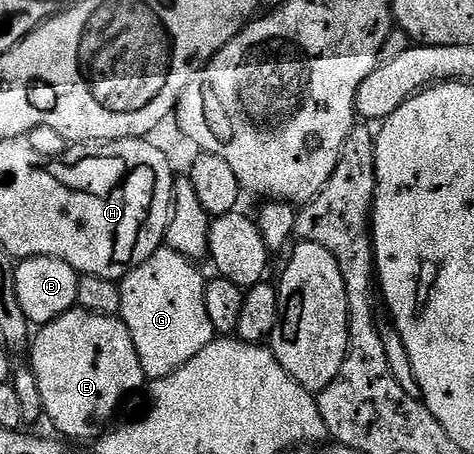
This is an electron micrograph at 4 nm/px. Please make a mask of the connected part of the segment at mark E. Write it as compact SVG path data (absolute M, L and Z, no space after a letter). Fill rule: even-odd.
M72 309L36 331L29 343L29 366L41 389L44 416L51 418L60 436L89 438L95 431L95 419L109 418L130 391L145 383L133 337L116 316Z

